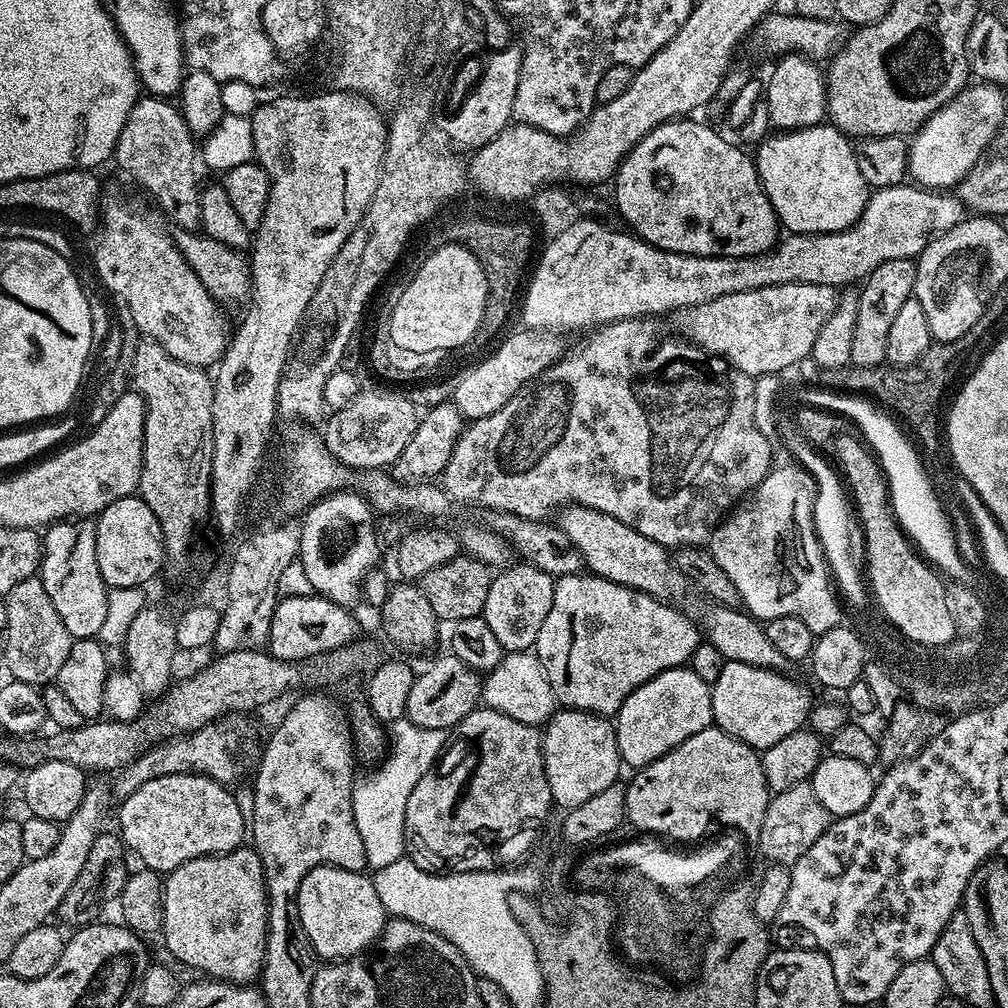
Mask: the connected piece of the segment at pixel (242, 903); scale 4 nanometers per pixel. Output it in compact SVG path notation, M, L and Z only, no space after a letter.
M241 846L233 852L194 858L167 873L164 880L163 936L169 954L186 967L197 968L208 978L241 986L251 985L252 979L261 975L268 941L268 895L262 862L255 848Z

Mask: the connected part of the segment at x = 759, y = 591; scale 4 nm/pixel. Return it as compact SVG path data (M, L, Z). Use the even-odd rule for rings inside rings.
M792 462L785 468L773 467L768 477L712 533L710 551L718 566L726 570L730 582L738 586L743 607L757 620L763 622L770 618L782 618L782 614L794 614L802 618L812 632L819 634L841 627L842 604L834 591L829 566L815 534L812 513L816 492L816 484L806 469Z

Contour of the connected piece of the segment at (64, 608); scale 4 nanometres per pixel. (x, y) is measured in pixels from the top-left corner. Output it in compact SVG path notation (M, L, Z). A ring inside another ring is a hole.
M69 518L48 525L42 536L38 577L72 639L96 638L105 621L109 587L98 570L95 519Z

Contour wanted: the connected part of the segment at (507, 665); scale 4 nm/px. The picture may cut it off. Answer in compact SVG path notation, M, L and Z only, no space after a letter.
M535 651L505 652L504 657L483 677L480 685L480 698L483 707L493 708L523 724L547 725L558 711L556 695L546 678L546 670L537 658Z

